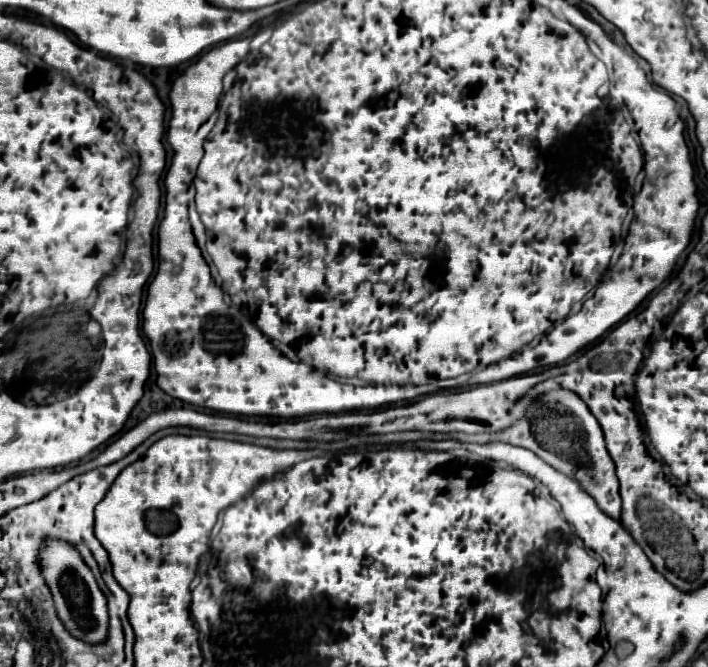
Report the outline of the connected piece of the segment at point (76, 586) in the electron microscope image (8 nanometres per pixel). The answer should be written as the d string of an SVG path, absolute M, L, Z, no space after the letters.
M50 577L48 589L52 593L56 613L72 637L76 637L78 641L84 641L88 645L98 645L98 643L106 641L108 607L106 607L106 597L100 591L94 577Z

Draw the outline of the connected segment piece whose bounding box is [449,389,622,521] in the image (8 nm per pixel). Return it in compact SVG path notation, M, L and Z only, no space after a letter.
M566 389L548 391L540 397L536 397L524 411L522 419L518 419L514 425L498 431L498 433L479 433L475 435L461 432L449 433L449 439L458 441L504 441L510 445L518 445L524 449L530 449L540 459L544 459L548 465L552 465L556 471L574 477L580 481L580 487L596 501L598 507L602 507L602 513L608 517L620 521L622 503L618 495L618 477L614 471L614 463L606 451L602 429L586 403Z

